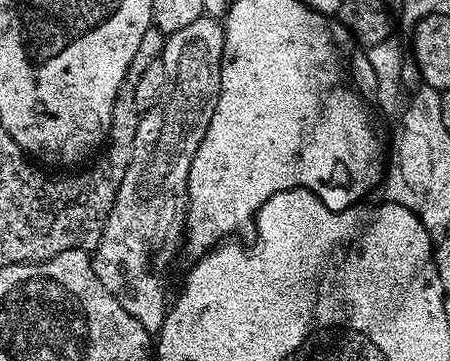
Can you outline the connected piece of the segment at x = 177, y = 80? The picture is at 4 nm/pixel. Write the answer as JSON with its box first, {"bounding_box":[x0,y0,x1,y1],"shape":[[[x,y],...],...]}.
{"bounding_box":[93,16,224,336],"shape":[[[208,16],[193,20],[193,24],[188,24],[185,28],[166,35],[163,43],[162,59],[165,64],[165,76],[167,77],[167,93],[163,95],[161,101],[152,110],[146,111],[139,119],[137,136],[133,140],[133,152],[129,160],[129,168],[125,168],[125,180],[121,180],[121,188],[117,188],[117,200],[113,200],[113,208],[109,212],[109,220],[105,220],[105,232],[101,232],[101,240],[95,245],[93,251],[97,280],[101,280],[101,284],[105,284],[105,288],[109,288],[109,292],[121,304],[121,308],[125,308],[125,312],[129,312],[129,316],[133,316],[133,320],[137,320],[137,324],[144,326],[152,336],[158,335],[159,330],[163,326],[163,319],[169,309],[168,299],[163,299],[163,281],[167,278],[167,269],[174,264],[179,250],[181,254],[181,247],[185,242],[189,168],[193,164],[193,156],[197,156],[197,148],[201,144],[201,140],[205,140],[205,132],[209,128],[209,120],[213,120],[213,112],[217,108],[217,100],[221,92],[221,64],[223,63],[224,44],[223,22],[220,19]]]}

